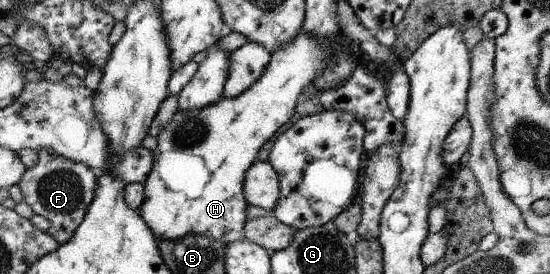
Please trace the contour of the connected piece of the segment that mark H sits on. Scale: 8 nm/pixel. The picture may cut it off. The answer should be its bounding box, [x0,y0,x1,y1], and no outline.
[137,32,356,243]

